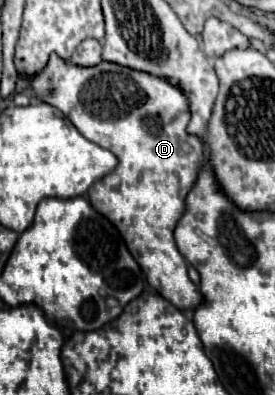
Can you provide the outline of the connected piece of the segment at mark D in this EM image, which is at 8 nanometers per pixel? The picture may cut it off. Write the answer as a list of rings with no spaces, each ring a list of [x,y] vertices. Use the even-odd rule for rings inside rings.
[[[52,53],[48,65],[30,79],[30,89],[36,99],[60,109],[88,141],[108,149],[118,157],[116,169],[88,189],[88,199],[92,201],[92,207],[96,211],[118,225],[126,239],[128,251],[144,269],[150,287],[178,309],[194,309],[202,301],[202,297],[190,281],[186,261],[176,249],[172,237],[176,221],[184,211],[184,197],[194,185],[198,169],[204,163],[200,139],[186,133],[190,111],[184,93],[164,79],[150,77],[142,71],[134,71],[108,61],[102,61],[96,67],[78,67],[70,61],[64,61],[56,53]]]

